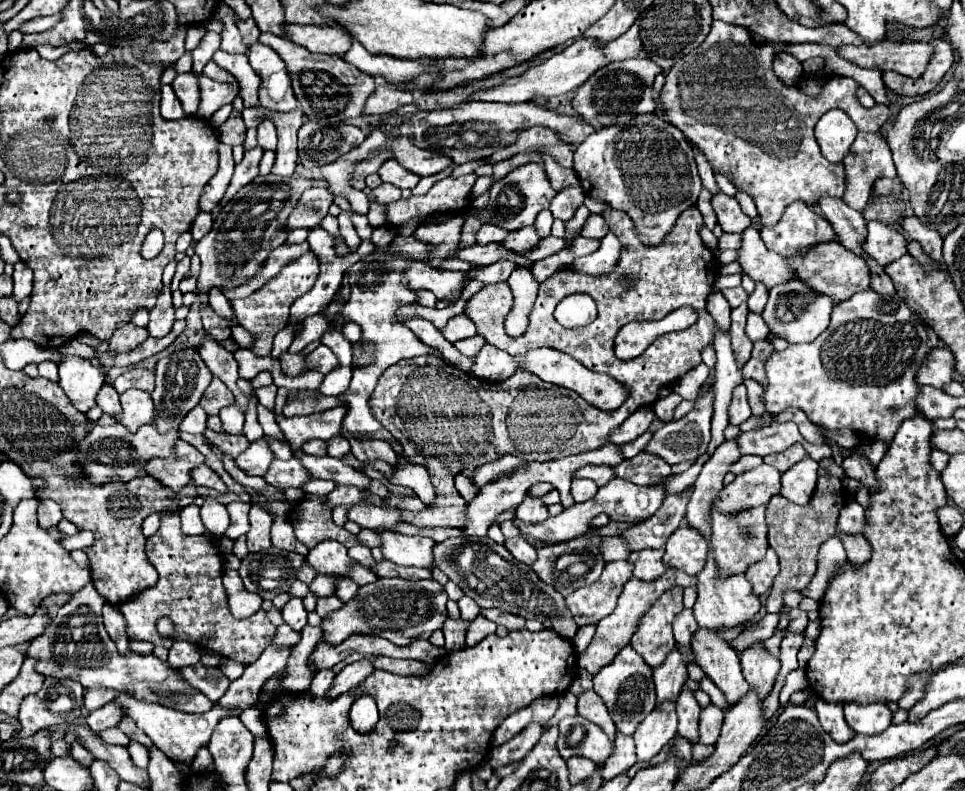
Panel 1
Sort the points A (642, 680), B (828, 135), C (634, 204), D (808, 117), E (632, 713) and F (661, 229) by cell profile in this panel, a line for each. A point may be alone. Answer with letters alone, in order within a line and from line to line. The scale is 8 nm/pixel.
A E
B
C F
D

